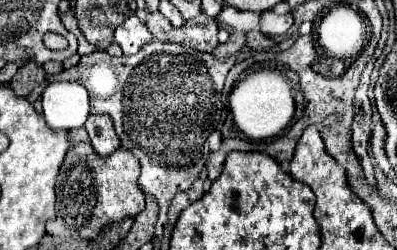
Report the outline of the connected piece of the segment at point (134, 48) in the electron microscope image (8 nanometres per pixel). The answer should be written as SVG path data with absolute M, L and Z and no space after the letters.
M129 16L117 30L115 30L115 42L121 46L123 54L131 56L135 52L139 52L145 44L149 44L153 40L151 32L147 30L147 26L137 18L137 16Z

